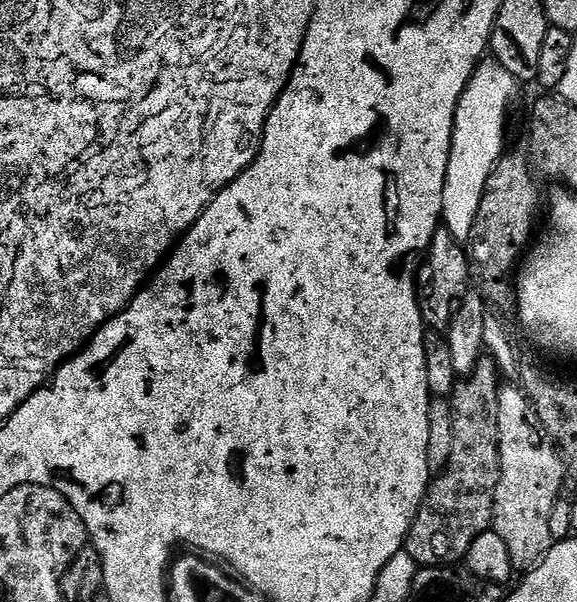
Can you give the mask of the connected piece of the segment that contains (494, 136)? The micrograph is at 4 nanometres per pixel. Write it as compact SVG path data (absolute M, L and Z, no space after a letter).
M495 58L481 59L480 65L472 69L470 82L464 84L462 98L456 100L456 117L454 118L454 130L450 134L448 146L448 165L446 166L446 182L441 188L441 219L443 227L446 227L454 235L456 241L468 243L470 231L473 230L474 220L477 218L479 203L482 202L482 194L485 193L486 182L490 174L496 169L496 163L505 155L504 131L508 128L508 111L512 108L512 99L516 96L518 82L502 62Z

